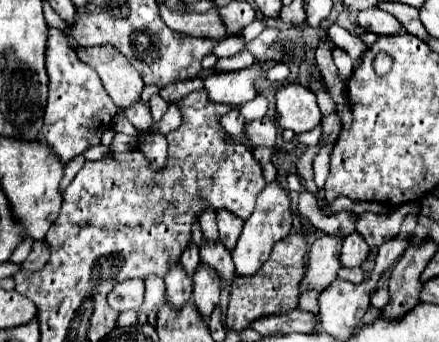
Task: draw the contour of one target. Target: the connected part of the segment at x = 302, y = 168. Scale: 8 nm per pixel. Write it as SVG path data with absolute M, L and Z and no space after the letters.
M309 147L297 161L297 173L303 177L303 183L305 183L305 189L309 189L311 193L317 193L317 187L313 183L313 169L311 169L311 163L313 163L313 157L317 155L317 147Z

